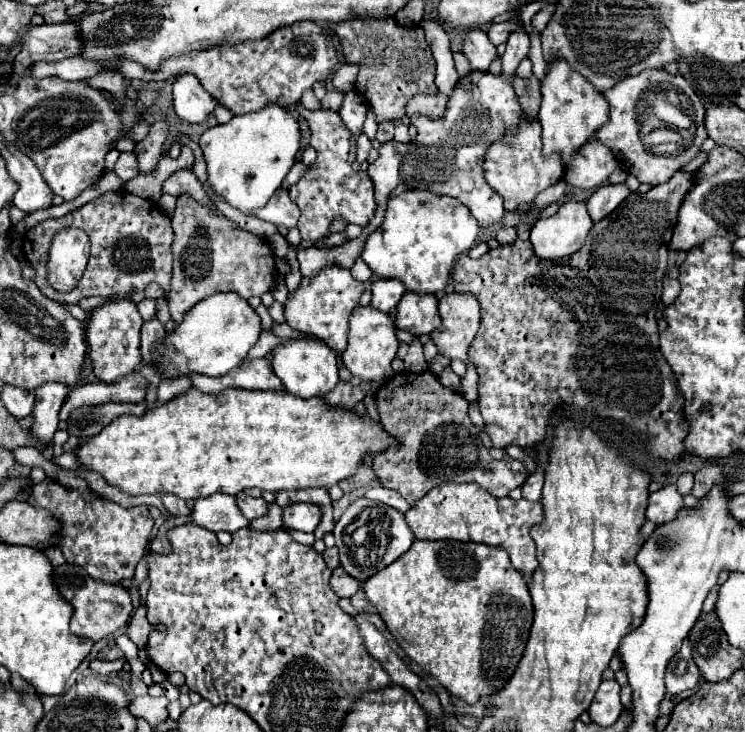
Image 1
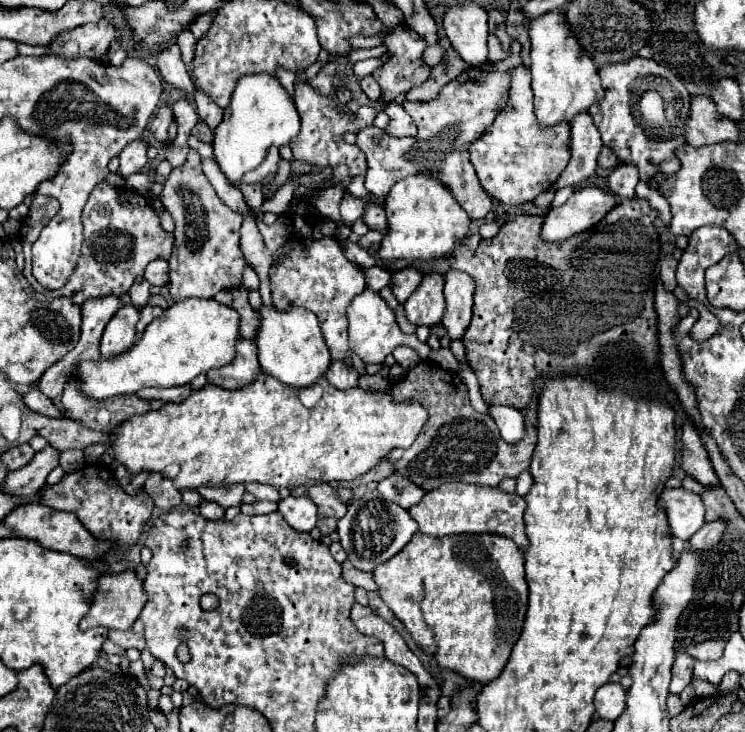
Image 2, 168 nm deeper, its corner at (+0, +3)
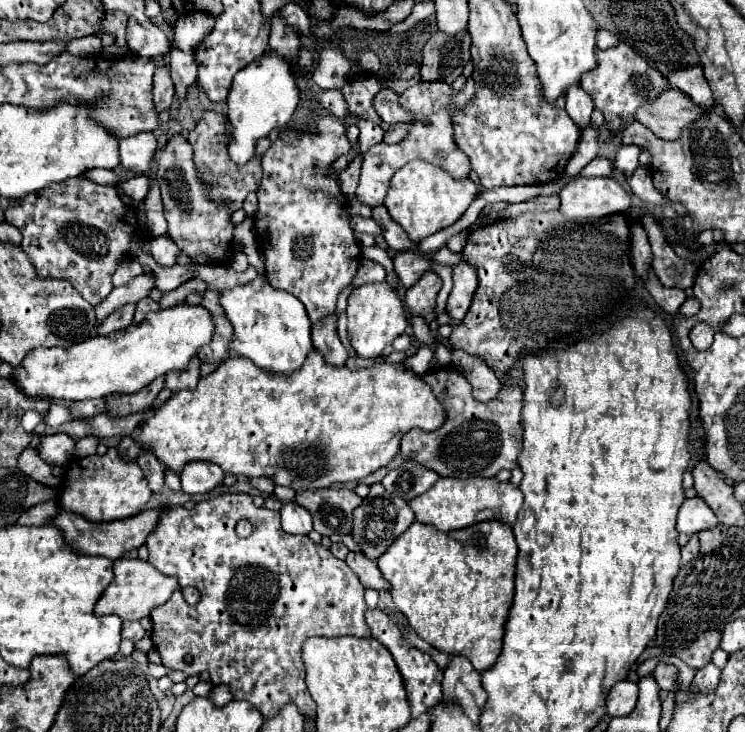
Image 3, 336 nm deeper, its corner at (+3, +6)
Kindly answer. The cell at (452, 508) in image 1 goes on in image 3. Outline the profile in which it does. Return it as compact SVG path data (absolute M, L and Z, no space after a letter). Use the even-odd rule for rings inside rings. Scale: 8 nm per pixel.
M440 477L424 495L410 501L410 509L416 515L418 523L432 525L440 529L442 533L464 529L482 521L504 521L508 525L514 525L516 515L522 507L522 493L520 489L510 481L500 483L496 477L484 479L484 477L472 477L472 479L450 479Z

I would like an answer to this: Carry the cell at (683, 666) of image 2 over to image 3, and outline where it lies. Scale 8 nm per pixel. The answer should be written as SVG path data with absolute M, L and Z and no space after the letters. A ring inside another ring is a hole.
M660 661L654 669L654 679L656 679L656 683L660 685L662 691L670 691L676 685L676 679L678 679L678 667Z

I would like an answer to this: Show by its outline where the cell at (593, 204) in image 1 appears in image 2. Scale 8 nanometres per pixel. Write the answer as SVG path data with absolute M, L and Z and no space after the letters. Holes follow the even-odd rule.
M619 164L609 174L609 190L619 198L633 198L635 186L639 182L639 172L631 164Z

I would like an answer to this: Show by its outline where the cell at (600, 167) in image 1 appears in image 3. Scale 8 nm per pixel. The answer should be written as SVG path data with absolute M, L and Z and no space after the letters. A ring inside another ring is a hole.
M572 87L572 91L566 93L566 113L572 117L572 121L580 127L584 133L590 125L590 115L594 111L592 99L588 93L584 93L582 87Z

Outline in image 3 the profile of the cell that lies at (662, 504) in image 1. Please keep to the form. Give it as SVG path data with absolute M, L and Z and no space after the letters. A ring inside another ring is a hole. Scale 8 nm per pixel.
M698 495L684 499L684 503L678 511L678 533L692 535L702 529L710 529L716 523L718 523L718 519L712 513L712 509L704 503L704 499L700 499Z

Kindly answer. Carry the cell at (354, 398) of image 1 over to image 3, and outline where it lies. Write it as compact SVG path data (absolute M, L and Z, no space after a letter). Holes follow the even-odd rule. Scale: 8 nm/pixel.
M330 315L324 319L324 323L318 323L312 327L312 343L314 349L318 349L324 357L324 361L332 367L346 365L348 351L344 349L342 341L336 335L336 317Z

